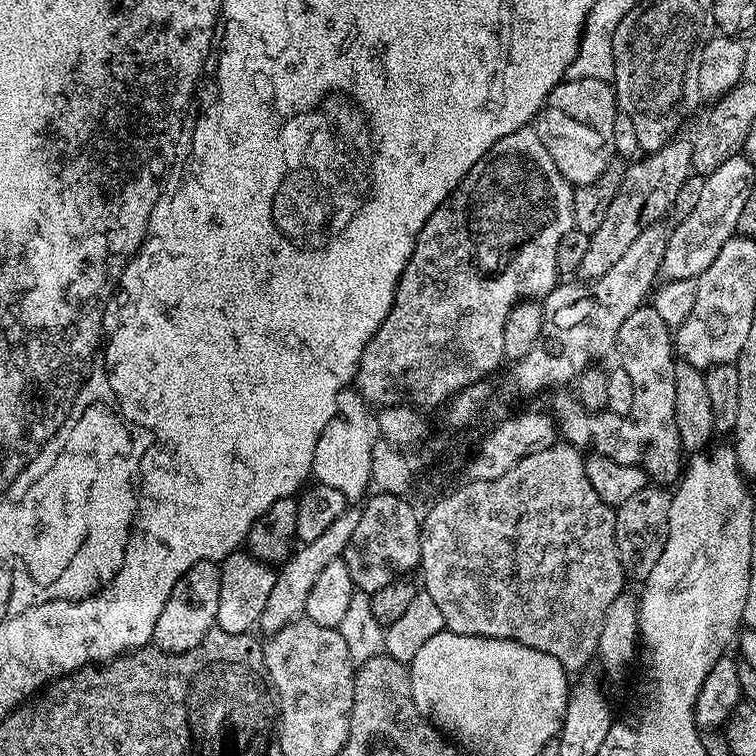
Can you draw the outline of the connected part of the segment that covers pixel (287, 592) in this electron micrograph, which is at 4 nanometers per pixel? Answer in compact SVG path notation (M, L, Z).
M345 507L344 513L338 518L334 518L334 523L320 537L314 538L314 542L309 544L300 544L292 555L279 565L274 590L270 590L270 598L266 601L266 610L262 610L262 618L258 625L259 631L271 634L282 630L282 626L291 624L293 620L301 619L306 606L306 598L310 598L310 590L314 586L315 580L318 579L318 574L322 574L322 570L329 562L343 557L346 542L350 542L350 534L354 534L354 530L358 527L359 517L359 507Z

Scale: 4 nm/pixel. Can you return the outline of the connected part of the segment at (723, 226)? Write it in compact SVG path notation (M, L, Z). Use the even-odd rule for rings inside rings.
M732 156L718 170L704 177L702 195L698 206L690 213L690 218L679 221L668 234L666 254L662 258L660 276L664 280L696 280L706 270L710 262L718 258L718 250L736 235L738 218L742 215L742 206L746 198L754 191L754 184L748 179L754 172L754 166L747 156Z

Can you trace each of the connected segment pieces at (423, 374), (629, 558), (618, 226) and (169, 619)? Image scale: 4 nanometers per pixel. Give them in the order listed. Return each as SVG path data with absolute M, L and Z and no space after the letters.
M529 126L514 130L514 134L506 134L506 138L502 138L498 142L494 142L494 146L490 146L488 153L460 179L460 185L440 203L438 210L434 210L434 214L430 214L426 226L422 226L422 230L416 236L416 245L412 251L412 257L406 262L406 270L402 270L402 278L396 287L390 314L386 314L386 318L378 326L374 338L370 338L370 342L365 346L356 371L354 387L367 404L380 408L419 406L421 409L428 408L431 404L441 403L440 405L443 405L462 390L466 390L471 384L487 381L489 379L487 376L499 364L505 363L502 333L506 326L506 318L510 318L510 312L514 310L514 306L522 300L543 298L557 286L558 277L554 257L558 251L558 241L562 239L562 234L566 234L566 230L573 228L573 191L573 185L569 184L562 174L562 170L558 170L558 166L554 166L554 158L550 158L546 146L542 146L542 138L538 138L535 127Z
M649 486L638 490L638 494L634 494L627 502L622 502L615 509L618 558L629 581L644 581L650 570L654 570L658 558L662 558L662 550L666 546L670 526L671 501L671 495L663 487Z
M684 134L677 135L676 139L666 146L662 146L656 152L650 152L633 159L628 164L626 174L622 178L622 186L618 186L618 194L614 194L614 202L610 202L610 211L607 212L606 219L590 236L590 246L586 249L586 255L582 257L582 266L578 266L576 276L584 282L602 278L606 274L606 270L610 270L610 266L614 266L621 260L622 254L626 254L627 248L638 239L638 234L642 234L642 230L646 230L646 226L663 221L665 219L663 216L667 217L671 213L674 197L678 195L682 182L686 182L686 178L693 175L693 172L694 144L689 137L687 140Z
M203 560L194 562L178 582L174 582L174 590L170 590L170 598L166 598L166 606L162 606L162 614L158 614L158 622L154 622L154 634L151 643L164 652L185 652L194 650L202 638L216 623L218 614L218 590L220 589L220 566L217 561Z

